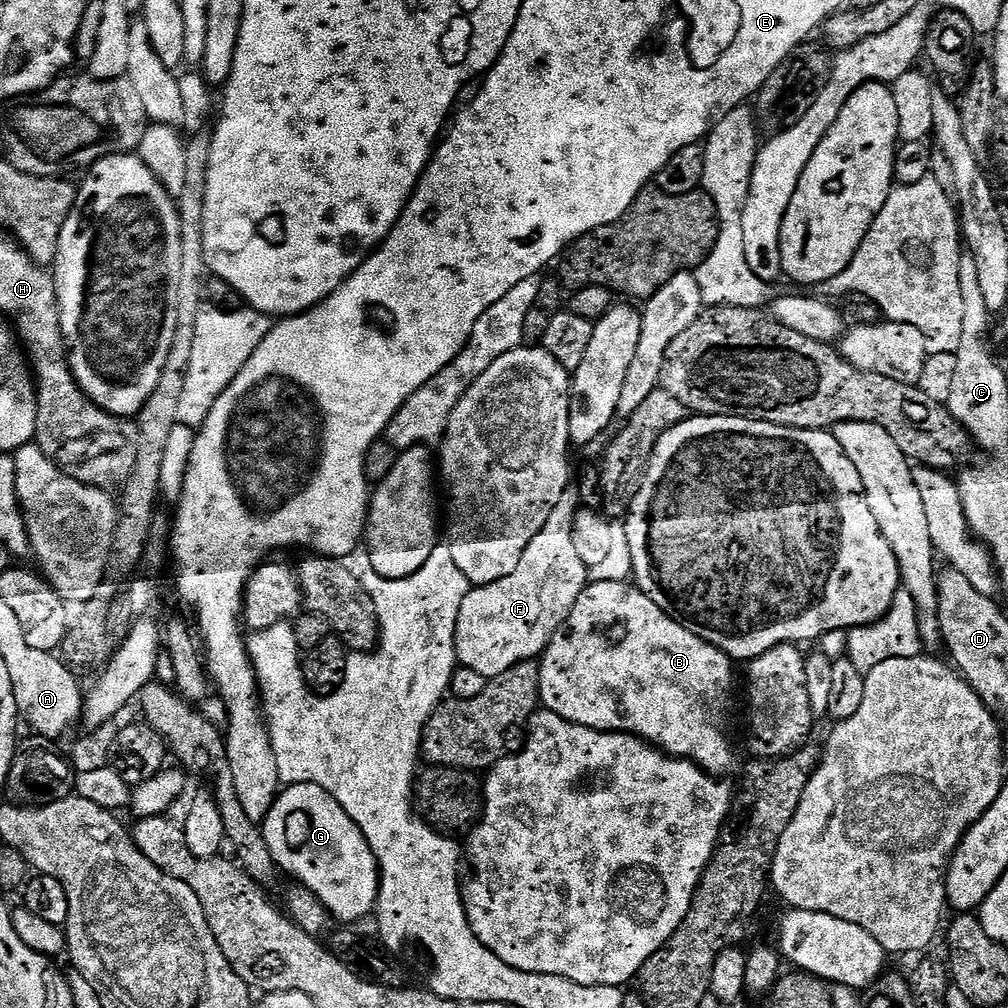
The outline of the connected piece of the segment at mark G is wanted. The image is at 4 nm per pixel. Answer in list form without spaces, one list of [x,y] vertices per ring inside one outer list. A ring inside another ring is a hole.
[[[290,784],[277,795],[272,809],[262,825],[266,845],[273,855],[273,862],[281,873],[289,872],[297,885],[309,888],[324,903],[329,917],[341,920],[341,925],[352,926],[355,920],[373,915],[376,899],[380,893],[380,865],[358,826],[338,806],[338,802],[322,786],[317,784]]]

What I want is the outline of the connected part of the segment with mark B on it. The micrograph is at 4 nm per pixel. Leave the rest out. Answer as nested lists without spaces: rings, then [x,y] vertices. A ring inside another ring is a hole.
[[[600,580],[589,583],[582,590],[578,602],[570,610],[570,614],[564,619],[564,625],[554,634],[554,638],[548,643],[539,657],[540,665],[540,704],[558,718],[562,718],[571,724],[584,726],[598,732],[625,732],[627,736],[639,736],[645,742],[651,742],[666,756],[677,760],[690,760],[708,775],[717,778],[723,777],[723,772],[732,764],[732,744],[728,741],[728,711],[732,708],[732,667],[734,661],[727,656],[721,648],[715,648],[710,642],[698,638],[689,628],[672,620],[645,592],[640,591],[635,583],[623,584],[620,580]]]

